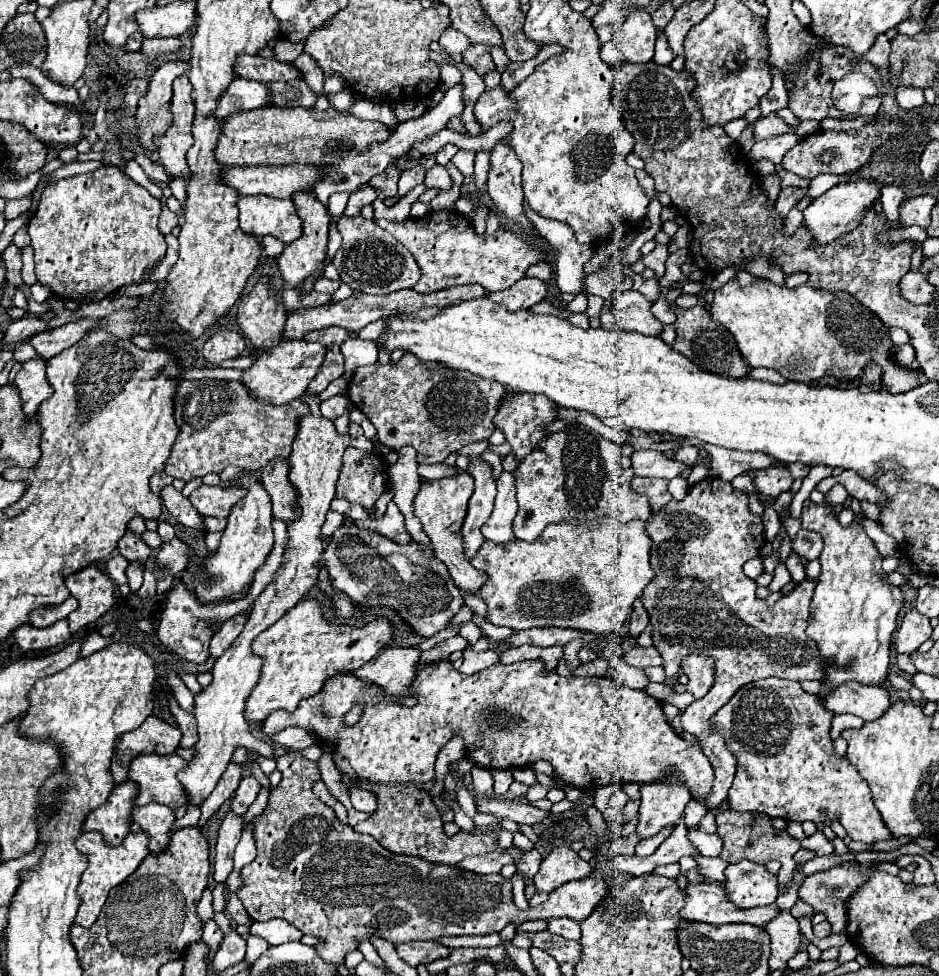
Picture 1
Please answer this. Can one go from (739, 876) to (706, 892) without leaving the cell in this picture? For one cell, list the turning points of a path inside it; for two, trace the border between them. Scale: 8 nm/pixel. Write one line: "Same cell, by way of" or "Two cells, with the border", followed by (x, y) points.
Two cells, with the border (724, 884), (729, 899), (737, 907), (743, 909), (752, 909), (755, 907), (775, 904)

